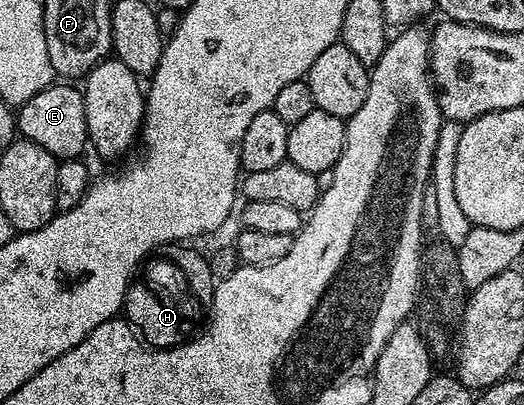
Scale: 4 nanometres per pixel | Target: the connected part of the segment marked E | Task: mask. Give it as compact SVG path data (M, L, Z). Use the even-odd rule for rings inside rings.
M52 84L36 92L32 100L28 100L16 110L19 135L32 140L32 144L40 144L44 152L52 152L52 156L59 160L82 158L85 150L88 150L82 90L74 86L77 85Z

